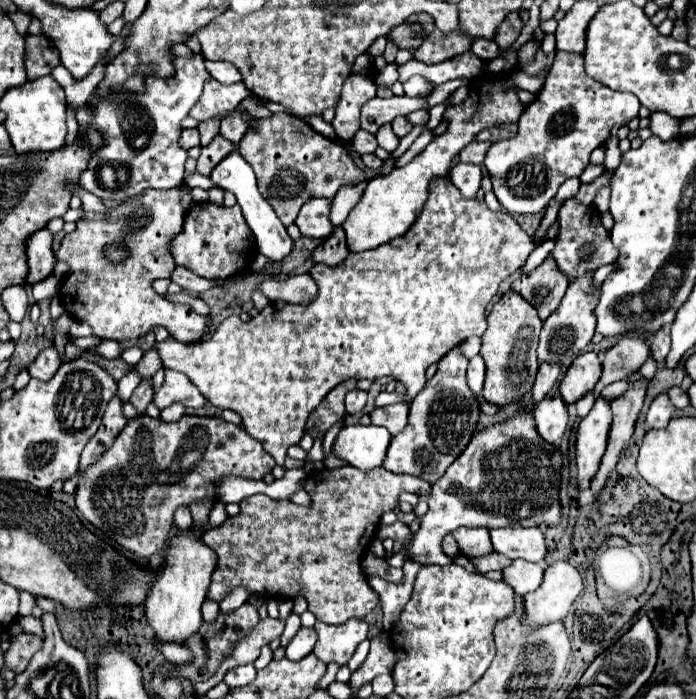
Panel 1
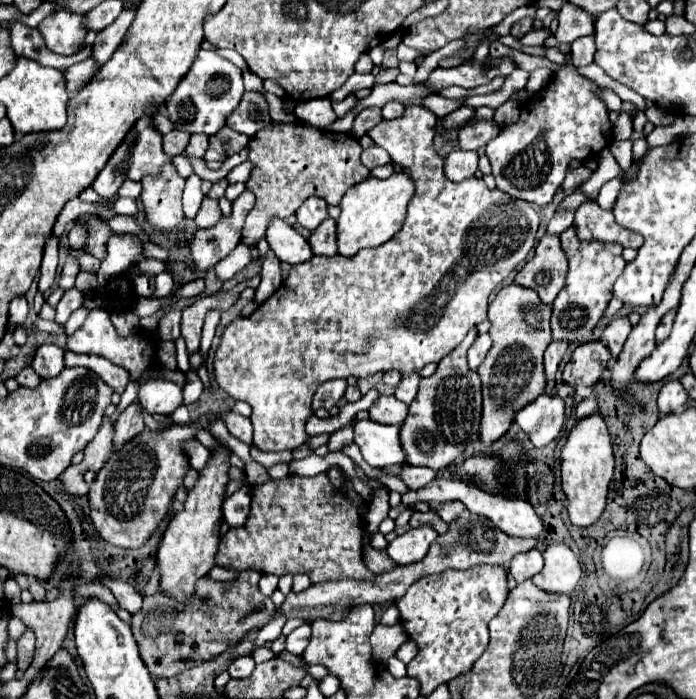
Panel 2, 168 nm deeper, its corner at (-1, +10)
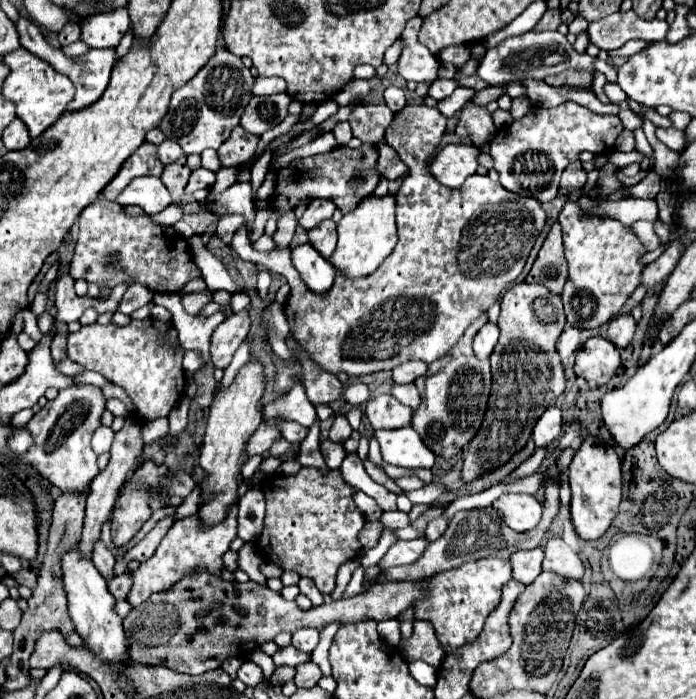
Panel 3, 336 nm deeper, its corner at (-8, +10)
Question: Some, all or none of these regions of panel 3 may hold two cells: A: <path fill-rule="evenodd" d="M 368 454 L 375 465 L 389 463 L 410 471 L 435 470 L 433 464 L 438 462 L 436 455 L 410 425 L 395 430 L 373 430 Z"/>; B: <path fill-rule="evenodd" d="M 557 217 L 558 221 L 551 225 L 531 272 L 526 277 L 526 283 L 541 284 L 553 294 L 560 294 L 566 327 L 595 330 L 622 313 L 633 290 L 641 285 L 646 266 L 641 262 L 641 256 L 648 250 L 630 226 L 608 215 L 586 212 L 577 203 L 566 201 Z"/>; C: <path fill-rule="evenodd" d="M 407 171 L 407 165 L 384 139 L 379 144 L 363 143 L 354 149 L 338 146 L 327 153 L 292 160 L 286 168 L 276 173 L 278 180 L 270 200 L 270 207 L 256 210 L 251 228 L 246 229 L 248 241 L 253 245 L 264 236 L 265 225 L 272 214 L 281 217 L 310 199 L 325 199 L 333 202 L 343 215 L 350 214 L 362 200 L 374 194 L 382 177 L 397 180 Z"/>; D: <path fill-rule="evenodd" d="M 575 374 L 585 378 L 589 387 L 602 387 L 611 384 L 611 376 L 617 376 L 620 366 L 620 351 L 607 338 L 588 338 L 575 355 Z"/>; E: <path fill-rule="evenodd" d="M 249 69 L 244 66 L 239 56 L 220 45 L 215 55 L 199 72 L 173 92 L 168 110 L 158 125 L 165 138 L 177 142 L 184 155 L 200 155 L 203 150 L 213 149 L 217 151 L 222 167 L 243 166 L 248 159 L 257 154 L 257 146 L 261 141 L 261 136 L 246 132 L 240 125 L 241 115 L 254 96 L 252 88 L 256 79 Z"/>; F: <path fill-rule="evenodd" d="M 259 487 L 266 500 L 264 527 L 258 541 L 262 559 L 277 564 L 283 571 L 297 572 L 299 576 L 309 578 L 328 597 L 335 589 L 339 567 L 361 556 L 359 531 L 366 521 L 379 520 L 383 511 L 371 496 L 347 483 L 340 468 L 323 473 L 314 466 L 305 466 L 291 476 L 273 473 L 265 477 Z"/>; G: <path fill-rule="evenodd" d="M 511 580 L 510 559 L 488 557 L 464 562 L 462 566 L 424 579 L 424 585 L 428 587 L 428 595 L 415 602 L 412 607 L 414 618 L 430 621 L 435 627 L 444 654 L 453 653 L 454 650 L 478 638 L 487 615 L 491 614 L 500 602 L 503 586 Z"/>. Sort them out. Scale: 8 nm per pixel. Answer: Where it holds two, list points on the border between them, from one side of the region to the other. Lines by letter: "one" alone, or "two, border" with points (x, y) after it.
A: two, border (373, 434), (378, 442), (379, 451), (384, 462)
B: two, border (558, 220), (561, 227), (563, 255), (567, 265), (567, 277), (560, 293)
C: two, border (378, 144), (377, 170), (382, 176)
D: one
E: two, border (239, 125), (230, 132), (217, 150)
F: two, border (358, 491), (352, 497), (352, 500), (366, 520)
G: one

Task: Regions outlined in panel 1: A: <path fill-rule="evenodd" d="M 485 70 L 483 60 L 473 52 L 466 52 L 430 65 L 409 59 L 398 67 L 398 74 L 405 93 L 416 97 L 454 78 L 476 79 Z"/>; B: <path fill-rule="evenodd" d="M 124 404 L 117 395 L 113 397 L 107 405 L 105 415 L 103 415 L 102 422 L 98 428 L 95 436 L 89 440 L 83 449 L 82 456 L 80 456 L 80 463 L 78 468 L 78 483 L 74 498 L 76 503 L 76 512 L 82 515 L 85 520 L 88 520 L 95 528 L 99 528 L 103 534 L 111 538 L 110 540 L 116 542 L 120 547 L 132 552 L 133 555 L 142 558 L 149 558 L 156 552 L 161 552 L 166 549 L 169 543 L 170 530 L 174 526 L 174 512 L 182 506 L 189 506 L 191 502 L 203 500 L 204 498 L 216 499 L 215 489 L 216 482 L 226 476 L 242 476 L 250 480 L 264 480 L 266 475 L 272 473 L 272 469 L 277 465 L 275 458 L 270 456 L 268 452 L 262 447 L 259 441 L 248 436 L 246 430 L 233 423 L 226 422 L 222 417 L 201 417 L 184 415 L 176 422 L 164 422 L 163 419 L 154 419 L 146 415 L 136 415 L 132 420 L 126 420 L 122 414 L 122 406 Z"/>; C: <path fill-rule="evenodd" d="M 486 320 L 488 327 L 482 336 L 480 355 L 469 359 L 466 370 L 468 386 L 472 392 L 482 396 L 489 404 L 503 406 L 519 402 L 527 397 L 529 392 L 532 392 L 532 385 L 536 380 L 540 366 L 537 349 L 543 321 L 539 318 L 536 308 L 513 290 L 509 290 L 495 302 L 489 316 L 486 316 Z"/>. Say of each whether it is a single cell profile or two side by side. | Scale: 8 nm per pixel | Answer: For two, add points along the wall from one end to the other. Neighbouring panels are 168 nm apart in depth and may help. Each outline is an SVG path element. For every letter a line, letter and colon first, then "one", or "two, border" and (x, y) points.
A: two, border (403, 83), (411, 75), (417, 74), (428, 80), (433, 87)
B: two, border (128, 420), (98, 460), (78, 473)
C: two, border (479, 355), (482, 357), (485, 365), (485, 375), (479, 395)

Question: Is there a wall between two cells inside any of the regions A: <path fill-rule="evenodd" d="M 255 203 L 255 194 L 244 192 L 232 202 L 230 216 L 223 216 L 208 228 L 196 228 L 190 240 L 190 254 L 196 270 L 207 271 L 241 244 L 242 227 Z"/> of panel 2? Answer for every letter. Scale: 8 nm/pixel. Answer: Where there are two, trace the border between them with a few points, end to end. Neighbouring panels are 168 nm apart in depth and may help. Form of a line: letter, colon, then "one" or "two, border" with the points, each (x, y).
A: one

